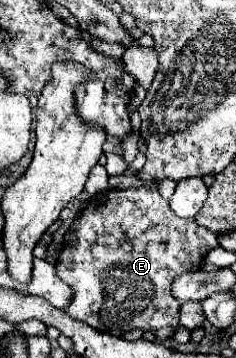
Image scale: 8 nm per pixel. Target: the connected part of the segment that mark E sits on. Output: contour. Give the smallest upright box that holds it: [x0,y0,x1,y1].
[56,187,218,341]

